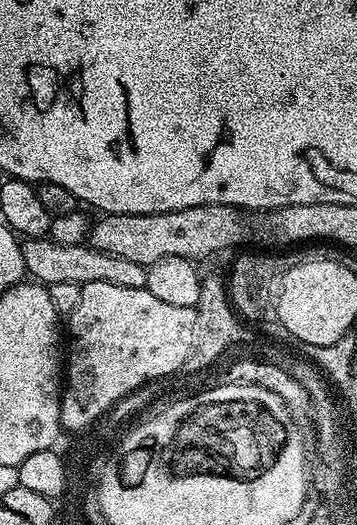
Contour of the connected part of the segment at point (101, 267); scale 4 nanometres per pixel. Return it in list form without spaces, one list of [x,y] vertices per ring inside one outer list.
[[[28,238],[21,243],[20,249],[25,273],[33,281],[45,286],[54,282],[74,282],[78,285],[90,282],[114,282],[114,286],[148,287],[148,270],[145,265],[129,262],[127,258],[118,258],[114,254],[106,254],[87,243],[78,246],[62,246],[51,238]]]

